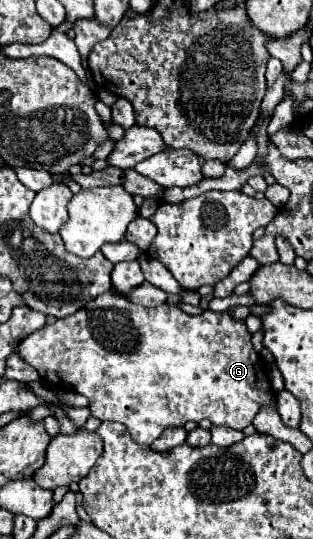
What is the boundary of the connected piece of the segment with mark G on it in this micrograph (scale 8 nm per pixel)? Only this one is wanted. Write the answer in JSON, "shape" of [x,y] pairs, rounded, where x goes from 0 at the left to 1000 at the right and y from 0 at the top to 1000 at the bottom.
{"shape":[[[335,540],[335,544],[310,547],[297,558],[272,562],[272,570],[259,577],[227,581],[208,592],[188,592],[169,603],[137,607],[137,610],[86,622],[61,636],[54,659],[80,673],[93,673],[105,685],[118,685],[118,692],[131,696],[131,703],[144,711],[157,711],[169,718],[188,718],[188,722],[220,722],[220,725],[246,725],[246,729],[272,733],[291,744],[291,770],[297,774],[310,774],[323,781],[393,785],[412,796],[419,811],[450,826],[482,826],[540,792],[585,792],[597,781],[636,785],[642,777],[668,777],[681,788],[725,788],[725,792],[776,800],[789,788],[808,785],[808,774],[821,770],[834,751],[879,748],[879,729],[866,725],[866,714],[859,714],[847,685],[834,681],[827,659],[808,651],[802,622],[796,622],[776,596],[751,596],[751,592],[738,592],[732,581],[693,581],[693,577],[649,577],[642,584],[597,584],[591,577],[578,577],[572,570],[540,566],[540,562],[527,562],[514,570],[470,573],[470,570],[450,570],[438,562],[419,562],[406,551],[393,551],[380,544],[361,544],[361,540]]]}

